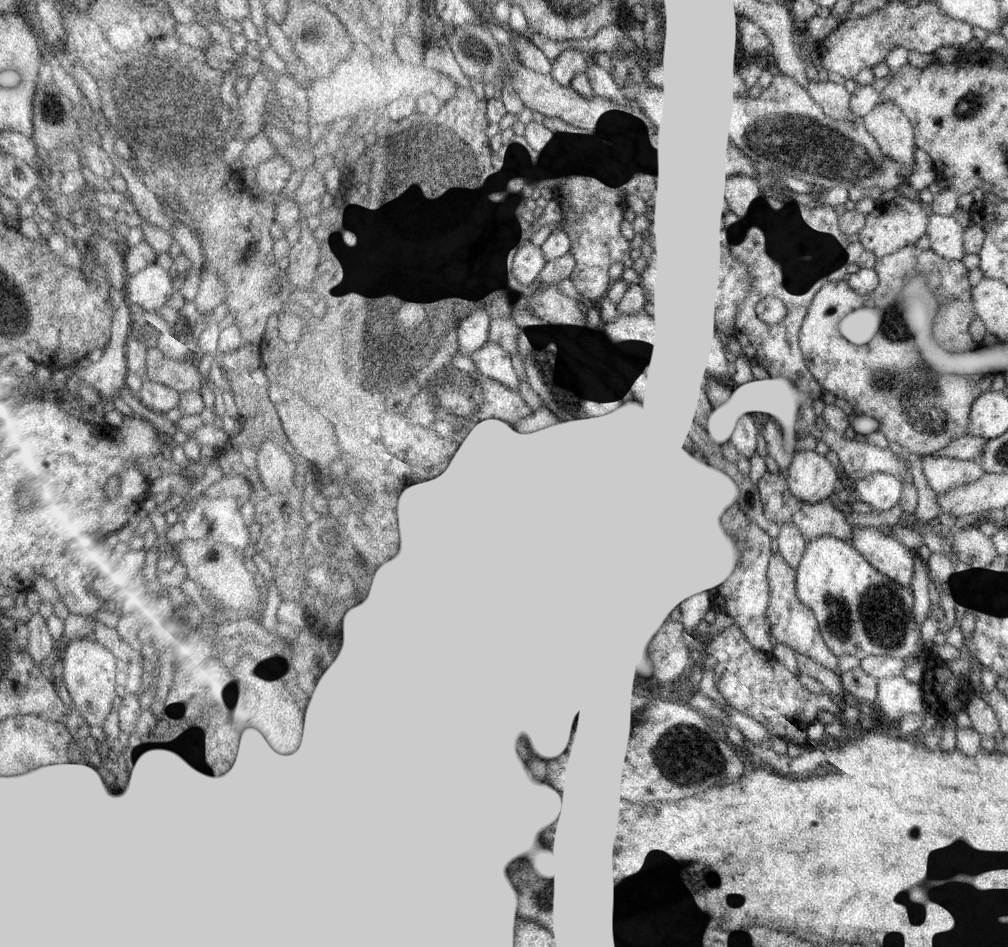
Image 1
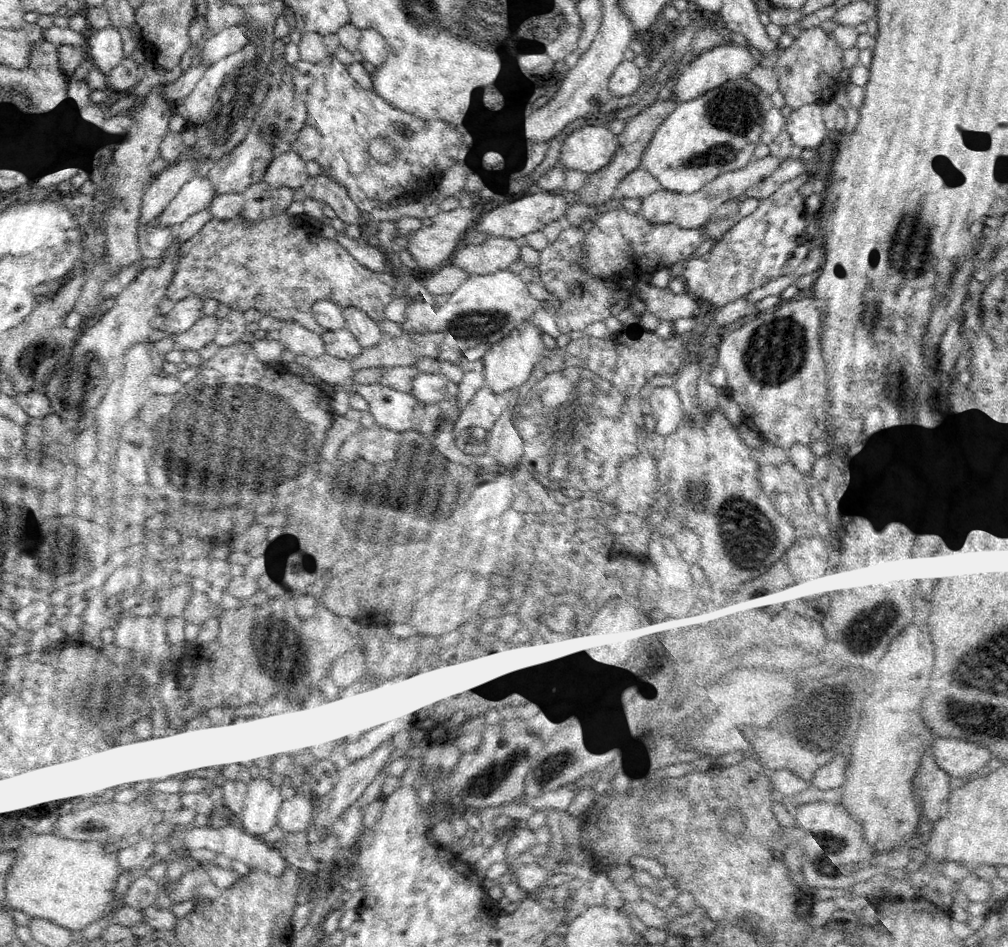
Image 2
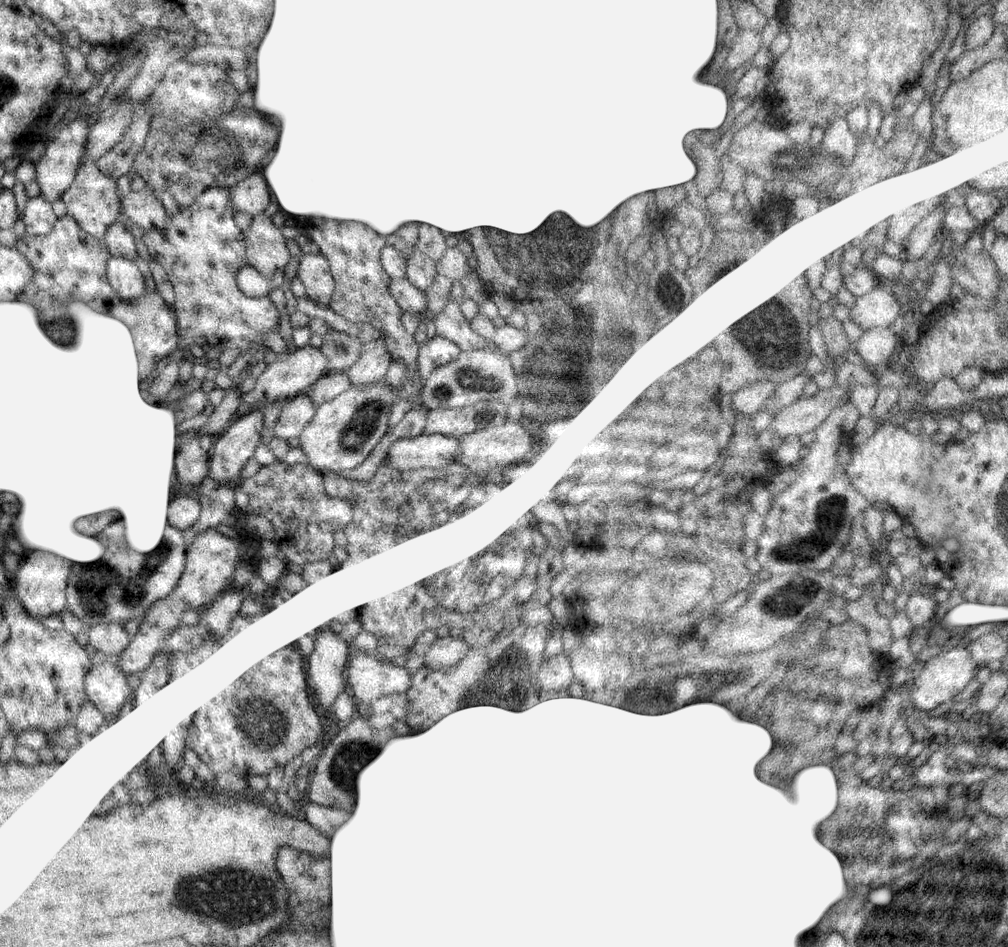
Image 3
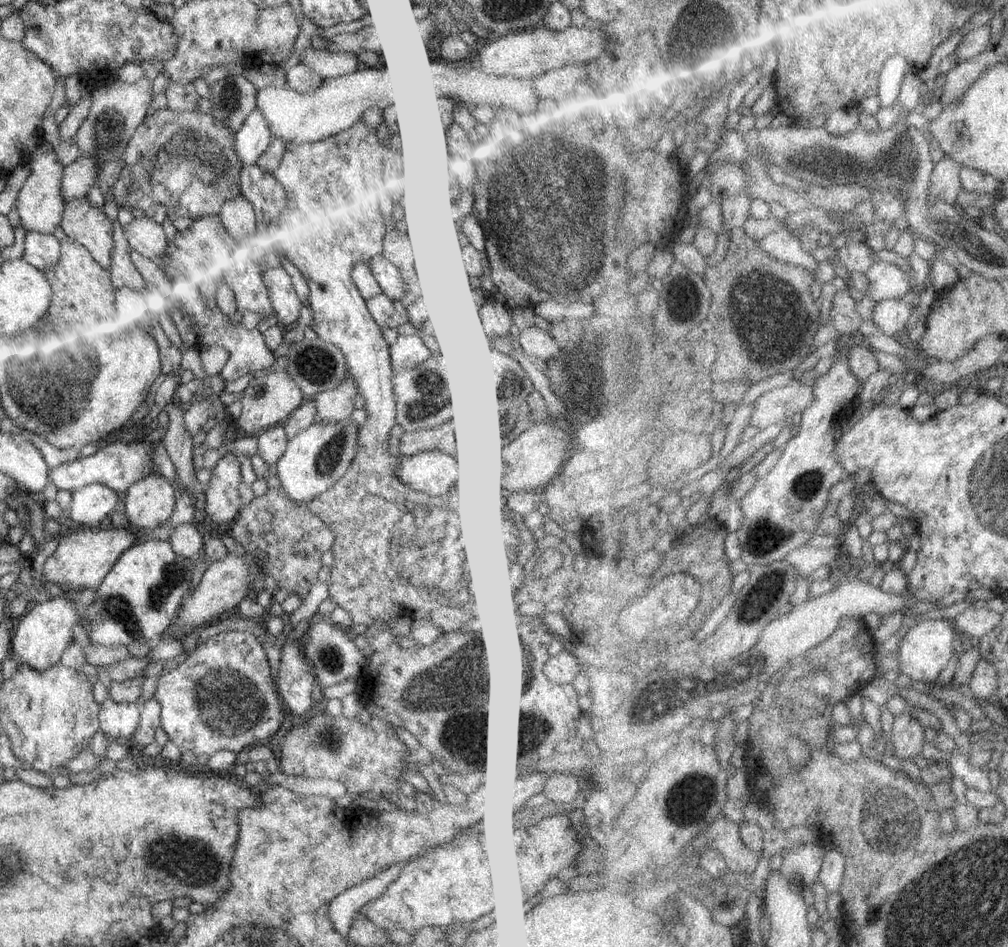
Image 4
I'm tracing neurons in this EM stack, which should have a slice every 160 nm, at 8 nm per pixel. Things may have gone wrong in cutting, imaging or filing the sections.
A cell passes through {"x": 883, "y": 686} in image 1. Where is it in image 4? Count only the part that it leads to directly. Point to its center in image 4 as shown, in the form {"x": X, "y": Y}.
{"x": 114, "y": 721}

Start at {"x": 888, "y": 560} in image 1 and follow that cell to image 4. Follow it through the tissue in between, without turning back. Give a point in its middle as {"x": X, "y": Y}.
{"x": 39, "y": 636}

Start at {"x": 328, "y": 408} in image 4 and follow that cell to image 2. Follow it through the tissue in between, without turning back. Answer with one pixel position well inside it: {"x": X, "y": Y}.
{"x": 424, "y": 315}

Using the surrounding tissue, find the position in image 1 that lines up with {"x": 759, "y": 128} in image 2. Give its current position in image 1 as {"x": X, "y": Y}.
{"x": 870, "y": 645}

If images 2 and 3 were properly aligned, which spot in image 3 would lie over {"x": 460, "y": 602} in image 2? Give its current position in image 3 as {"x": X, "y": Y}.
{"x": 683, "y": 461}

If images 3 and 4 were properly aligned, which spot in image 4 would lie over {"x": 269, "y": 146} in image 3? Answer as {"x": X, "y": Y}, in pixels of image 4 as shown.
{"x": 251, "y": 160}

